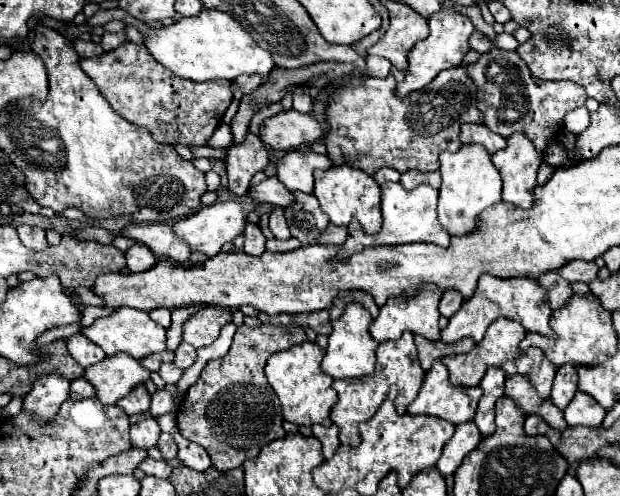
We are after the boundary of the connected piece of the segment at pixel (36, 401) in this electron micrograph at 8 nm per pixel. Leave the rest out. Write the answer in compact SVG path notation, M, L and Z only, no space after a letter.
M46 374L34 384L32 392L24 396L22 410L30 412L36 418L36 422L48 424L60 410L62 402L68 400L68 392L70 382L66 378L58 374Z

